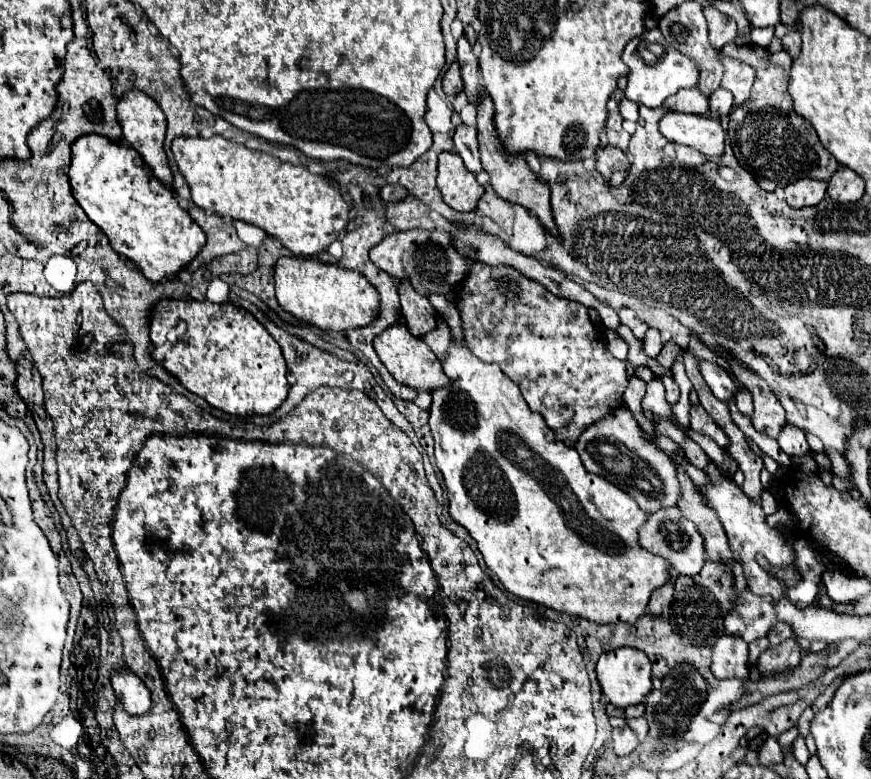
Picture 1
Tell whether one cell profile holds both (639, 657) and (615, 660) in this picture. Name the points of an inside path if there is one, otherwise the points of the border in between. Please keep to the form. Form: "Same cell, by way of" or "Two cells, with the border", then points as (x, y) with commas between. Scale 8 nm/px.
Same cell, by way of (622, 659)

